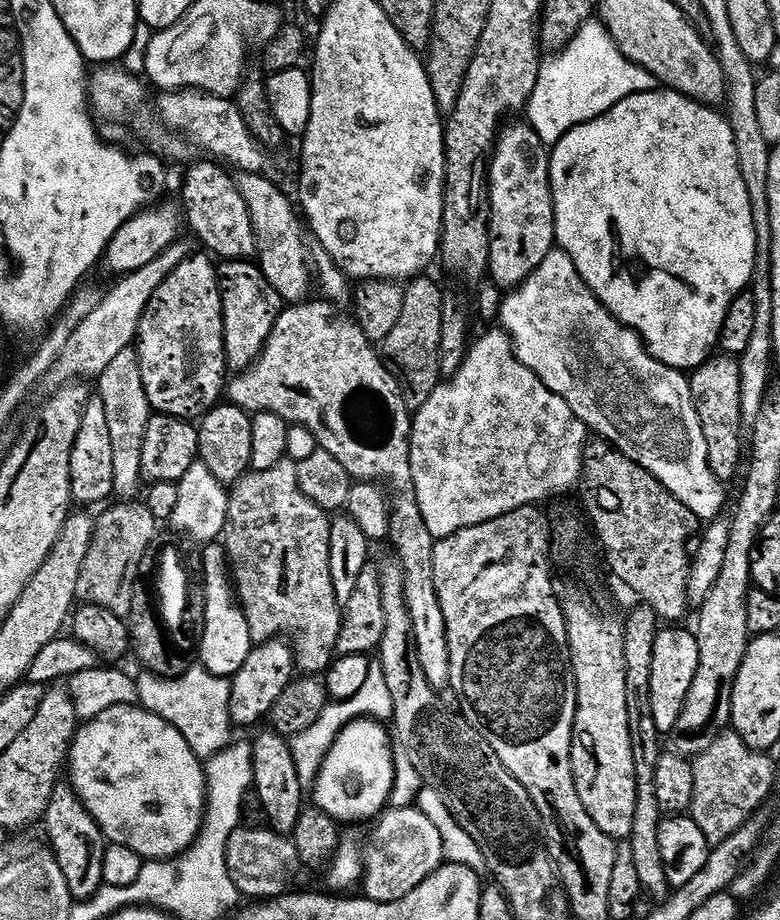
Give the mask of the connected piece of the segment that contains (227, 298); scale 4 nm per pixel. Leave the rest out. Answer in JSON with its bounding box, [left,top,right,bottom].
[219,260,282,373]

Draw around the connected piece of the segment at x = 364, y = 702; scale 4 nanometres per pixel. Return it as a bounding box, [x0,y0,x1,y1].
[291,658,396,786]

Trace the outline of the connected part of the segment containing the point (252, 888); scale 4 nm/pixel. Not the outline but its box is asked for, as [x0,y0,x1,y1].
[228,826,302,898]

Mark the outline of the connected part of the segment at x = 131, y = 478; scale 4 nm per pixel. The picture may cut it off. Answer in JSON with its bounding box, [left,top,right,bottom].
[98,347,154,498]

